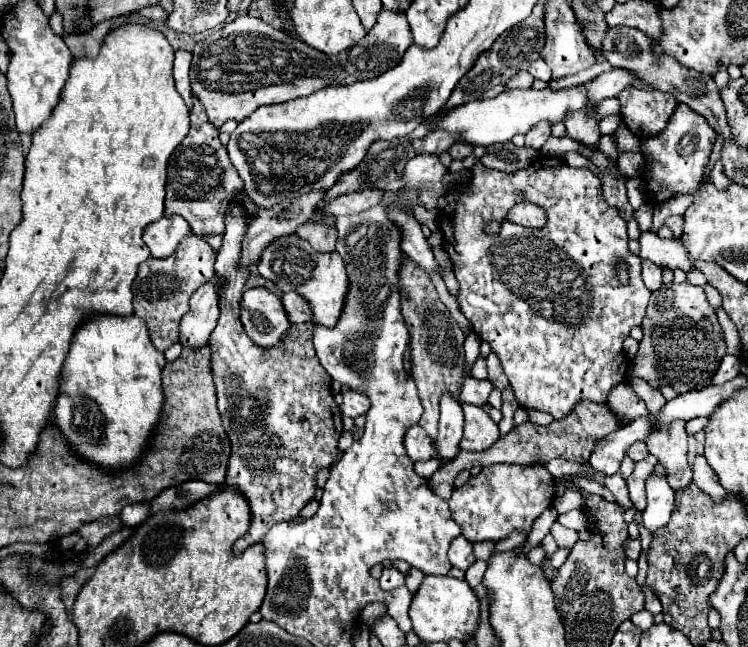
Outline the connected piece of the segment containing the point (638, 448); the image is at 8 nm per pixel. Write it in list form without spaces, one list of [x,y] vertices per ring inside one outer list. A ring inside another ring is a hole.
[[[632,443],[626,451],[626,455],[632,459],[632,461],[642,461],[648,457],[648,451],[646,451],[646,445],[644,443]]]

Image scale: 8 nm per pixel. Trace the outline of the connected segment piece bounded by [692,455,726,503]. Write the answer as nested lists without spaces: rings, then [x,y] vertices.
[[[696,455],[694,459],[694,465],[692,465],[692,471],[694,471],[694,477],[692,481],[712,497],[714,503],[720,503],[722,499],[726,499],[726,489],[718,483],[718,475],[714,475],[712,467],[706,463],[704,455]]]

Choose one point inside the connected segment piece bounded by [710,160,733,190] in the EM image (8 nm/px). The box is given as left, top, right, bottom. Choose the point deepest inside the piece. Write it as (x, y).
(720, 181)

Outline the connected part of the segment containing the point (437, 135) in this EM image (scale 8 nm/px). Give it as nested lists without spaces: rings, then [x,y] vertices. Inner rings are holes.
[[[432,131],[428,137],[420,139],[420,141],[414,141],[414,149],[416,153],[434,153],[434,155],[440,155],[442,151],[448,151],[454,143],[458,141],[458,135],[452,135],[448,131]]]

